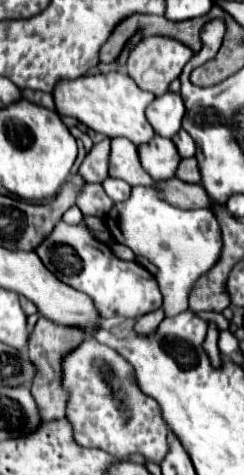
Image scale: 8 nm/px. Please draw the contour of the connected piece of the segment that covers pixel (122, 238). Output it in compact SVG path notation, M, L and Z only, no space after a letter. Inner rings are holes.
M135 186L129 200L115 204L111 214L107 216L107 226L109 226L109 232L115 236L117 242L129 246L135 252L135 256L143 256L159 268L155 278L157 278L159 290L163 294L163 312L169 318L187 310L187 298L189 298L189 292L191 292L195 280L201 274L205 274L207 270L213 268L213 264L219 260L221 246L223 246L221 230L219 230L217 218L213 216L211 210L181 210L181 208L175 208L175 206L159 200L159 192L157 192L155 186L147 186L147 188L145 186Z

